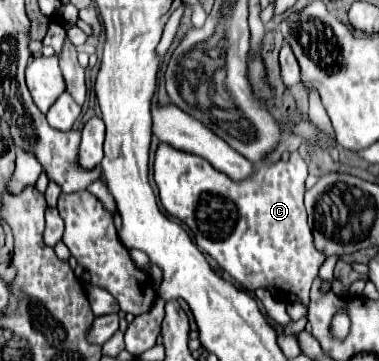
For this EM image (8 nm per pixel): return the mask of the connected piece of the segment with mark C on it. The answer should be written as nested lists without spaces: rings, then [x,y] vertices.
[[[159,144],[153,170],[163,208],[189,226],[199,250],[213,256],[233,280],[251,292],[267,288],[287,304],[309,304],[311,284],[327,256],[315,248],[307,224],[303,196],[309,170],[299,152],[293,152],[287,162],[257,166],[251,178],[233,182],[205,158]]]

